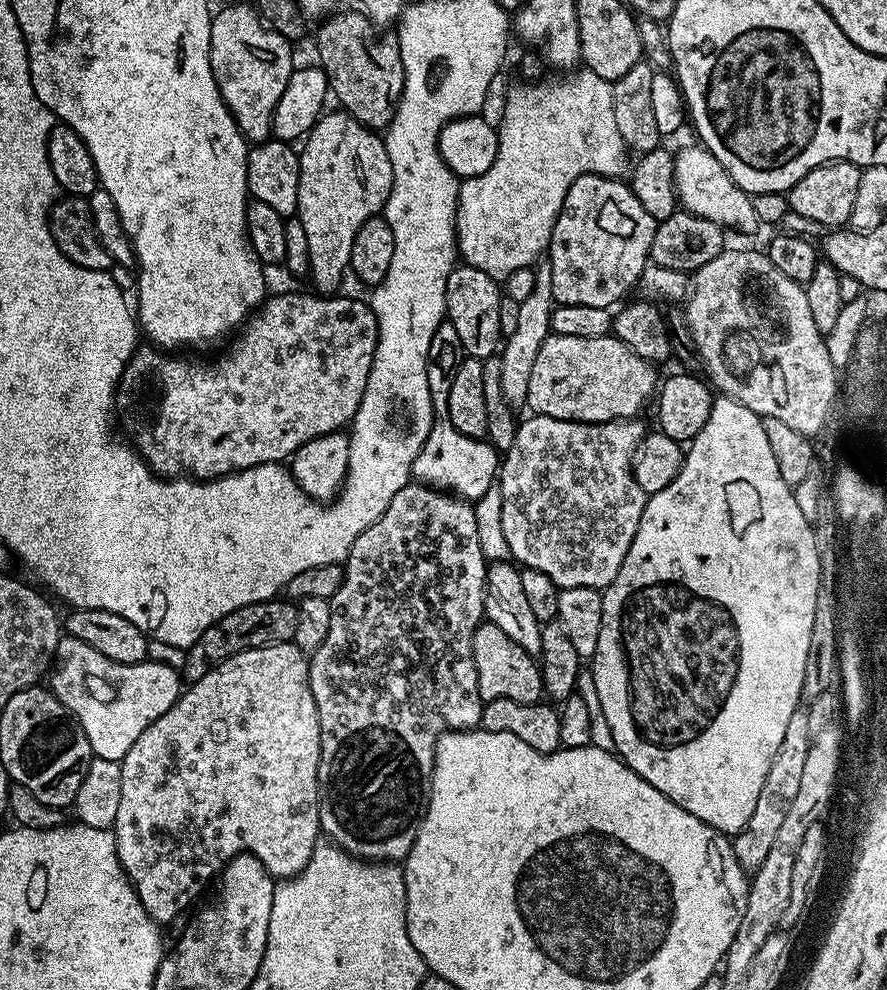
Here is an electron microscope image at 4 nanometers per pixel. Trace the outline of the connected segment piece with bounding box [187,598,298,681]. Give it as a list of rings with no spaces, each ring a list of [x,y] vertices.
[[[273,598],[263,600],[257,604],[247,604],[245,608],[234,610],[223,616],[220,621],[206,629],[200,636],[200,643],[192,645],[188,656],[188,672],[193,681],[200,680],[209,668],[220,663],[221,660],[234,656],[238,652],[245,652],[247,648],[265,648],[271,644],[282,644],[291,641],[298,626],[297,605],[287,599]]]

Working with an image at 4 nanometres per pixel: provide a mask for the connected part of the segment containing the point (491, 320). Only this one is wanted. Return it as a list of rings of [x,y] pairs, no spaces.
[[[457,266],[446,278],[446,320],[454,326],[454,330],[458,330],[458,338],[462,338],[462,346],[467,355],[483,361],[497,355],[502,340],[498,326],[501,295],[501,285],[477,268]]]

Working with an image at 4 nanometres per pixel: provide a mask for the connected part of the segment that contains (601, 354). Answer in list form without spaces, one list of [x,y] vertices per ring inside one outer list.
[[[550,334],[538,350],[528,391],[529,413],[583,424],[605,424],[611,420],[639,417],[644,403],[653,399],[658,378],[653,361],[644,360],[617,336],[570,338]]]

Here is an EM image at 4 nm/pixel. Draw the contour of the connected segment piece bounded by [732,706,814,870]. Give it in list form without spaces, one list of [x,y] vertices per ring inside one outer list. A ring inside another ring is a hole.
[[[796,708],[794,714],[790,714],[786,734],[782,737],[782,746],[778,746],[778,754],[774,754],[774,762],[770,762],[770,774],[766,774],[766,782],[762,782],[762,794],[758,794],[754,814],[750,814],[750,822],[746,822],[744,829],[735,833],[732,840],[734,854],[745,870],[754,870],[762,866],[766,854],[770,854],[770,846],[774,844],[774,837],[782,826],[782,818],[786,818],[786,810],[790,808],[790,802],[798,792],[803,765],[806,763],[806,750],[813,735],[808,721],[808,708]]]

